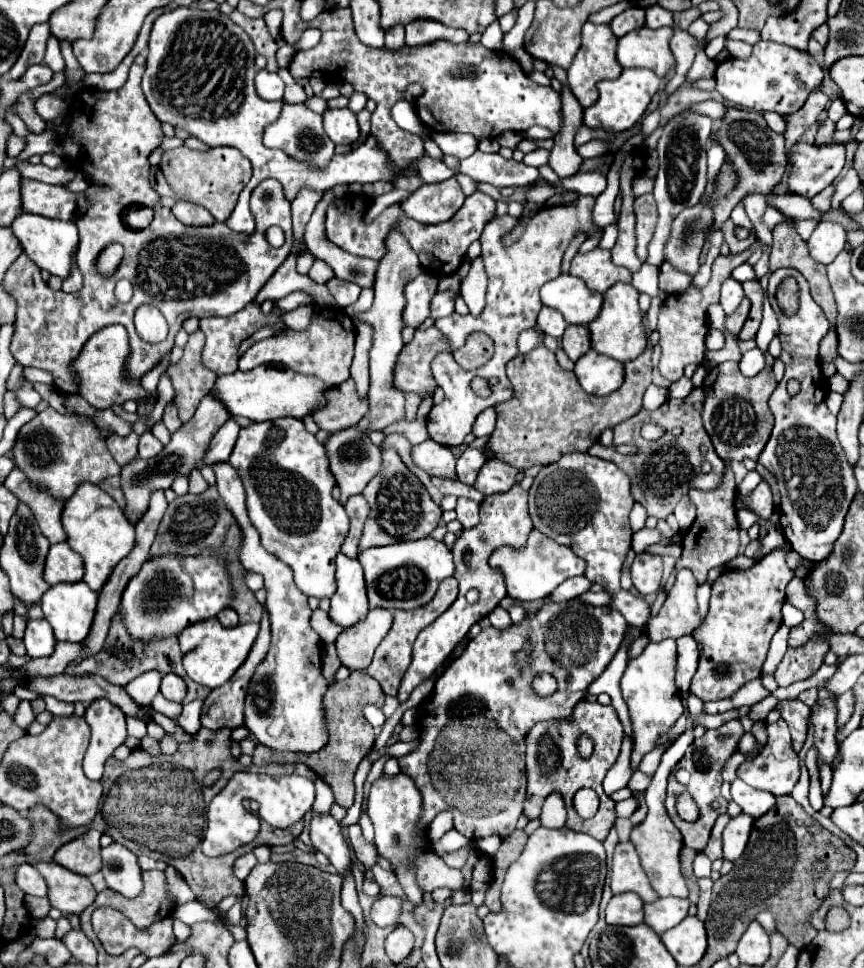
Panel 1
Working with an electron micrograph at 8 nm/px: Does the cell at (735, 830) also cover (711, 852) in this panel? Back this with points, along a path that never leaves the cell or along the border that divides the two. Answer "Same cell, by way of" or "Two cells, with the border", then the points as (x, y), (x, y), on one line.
Two cells, with the border (723, 858), (722, 837), (724, 829), (726, 828), (726, 825), (730, 822), (731, 818)

